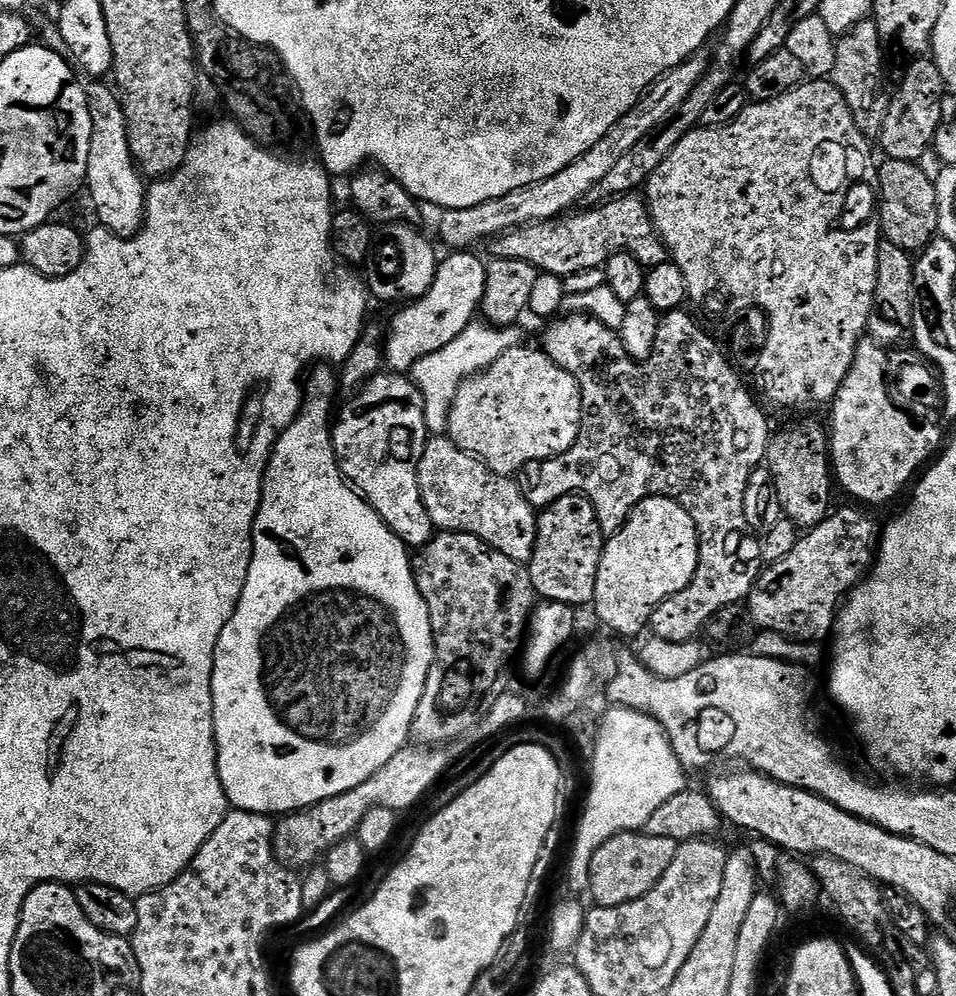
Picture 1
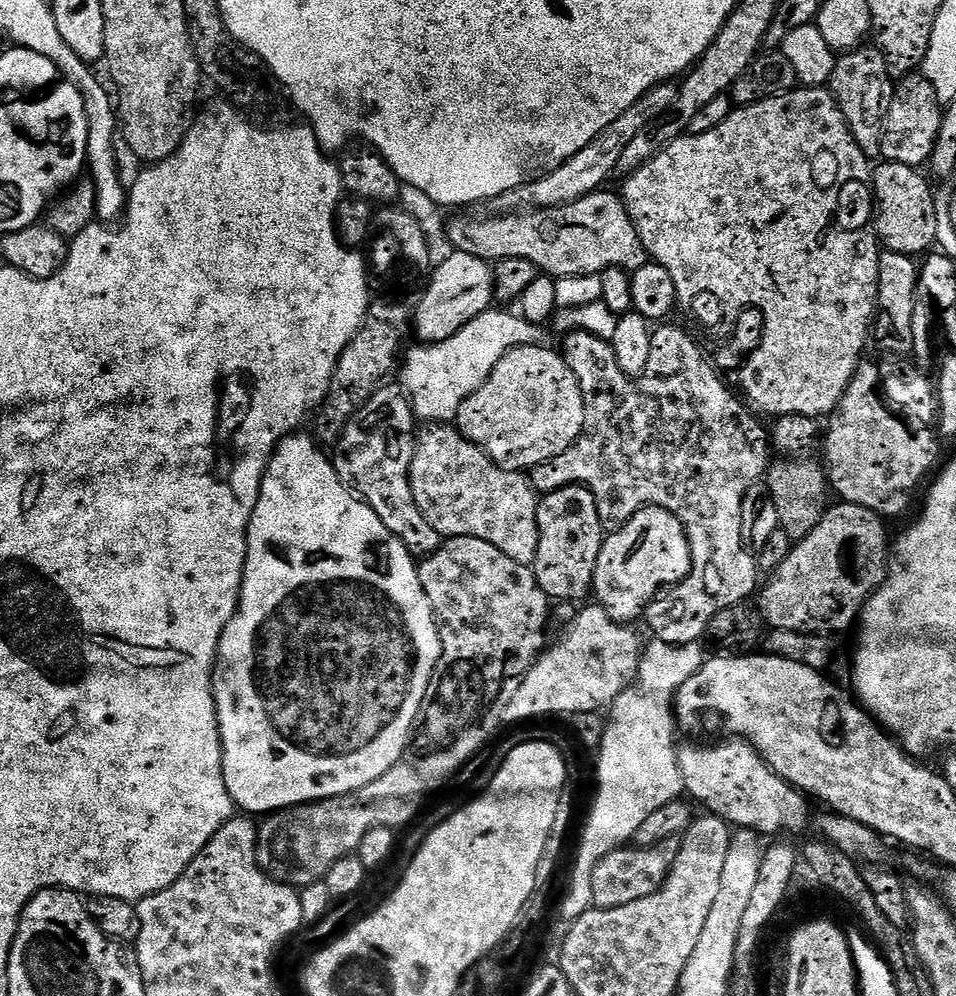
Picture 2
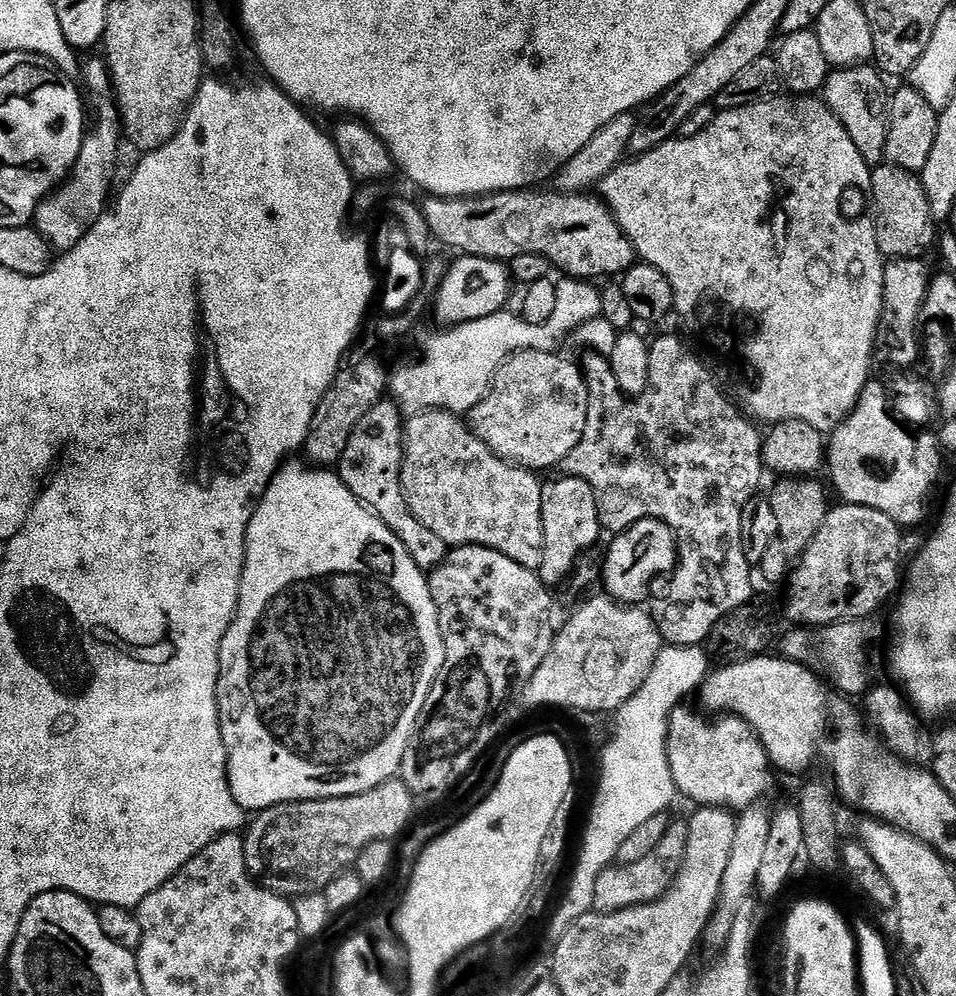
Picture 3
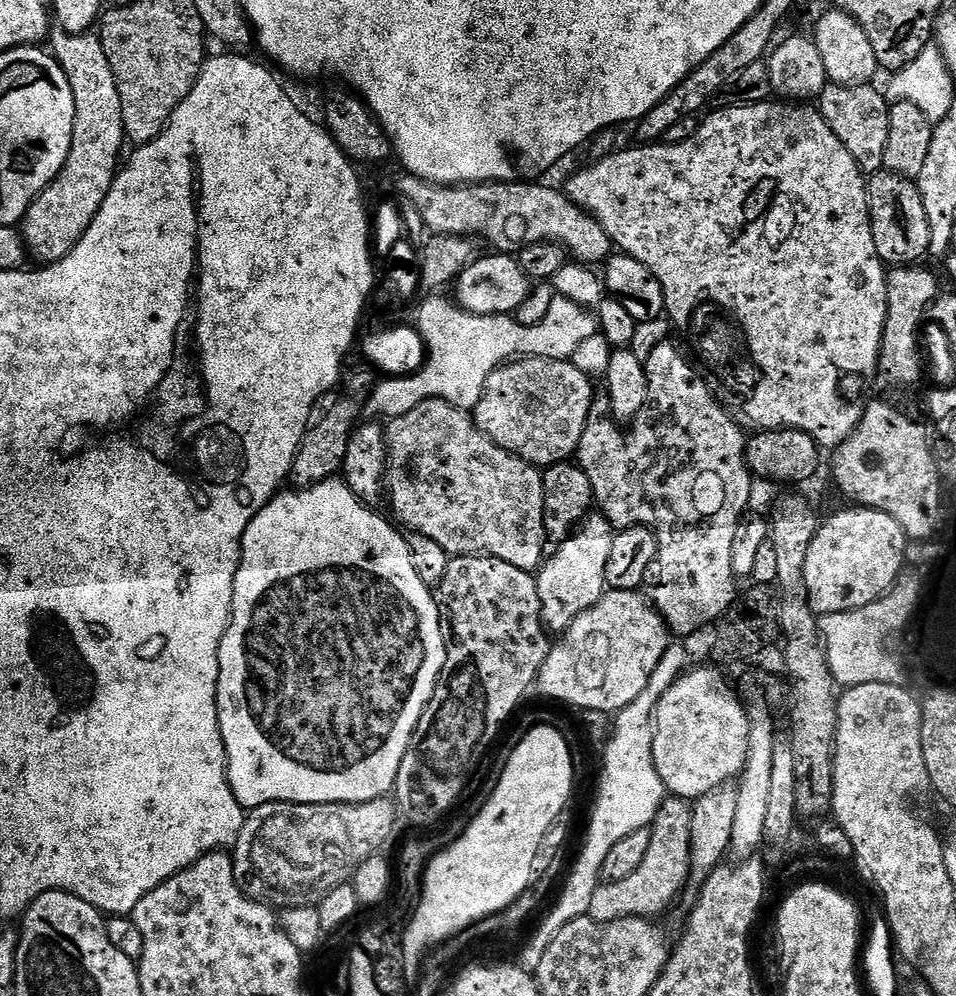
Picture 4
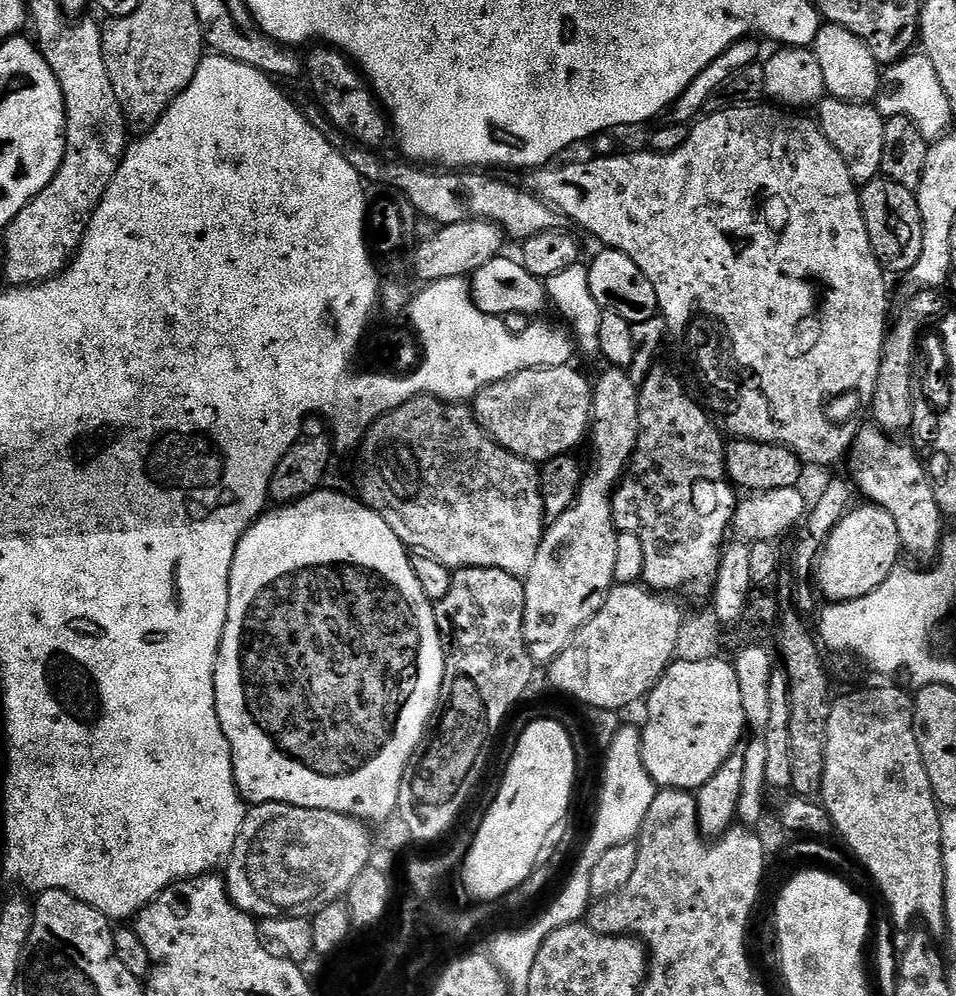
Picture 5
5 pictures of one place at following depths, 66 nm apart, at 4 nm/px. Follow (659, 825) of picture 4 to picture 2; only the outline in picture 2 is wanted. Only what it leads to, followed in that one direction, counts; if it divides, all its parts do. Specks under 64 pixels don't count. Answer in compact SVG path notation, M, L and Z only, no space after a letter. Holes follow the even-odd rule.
M669 838L658 842L649 848L637 848L635 846L625 846L615 848L610 854L606 854L594 866L592 875L592 904L598 908L613 908L614 906L626 906L626 902L638 902L638 898L646 898L654 894L664 884L664 879L670 874L670 866L674 866L674 858L678 858L680 840Z

